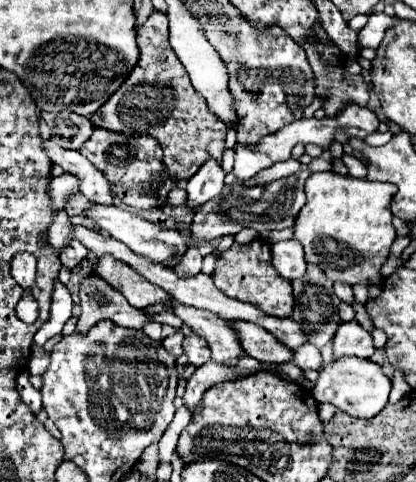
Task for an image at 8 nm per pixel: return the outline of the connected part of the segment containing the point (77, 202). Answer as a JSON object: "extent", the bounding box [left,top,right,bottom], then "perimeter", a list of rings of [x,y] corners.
{"extent":[66,194,98,230],"perimeter":[[[76,194],[76,196],[70,196],[68,198],[68,204],[66,204],[66,212],[68,212],[68,216],[70,216],[70,222],[74,222],[74,224],[84,224],[84,226],[88,226],[88,228],[94,228],[94,230],[98,230],[98,226],[92,226],[92,224],[88,224],[86,220],[84,220],[84,210],[90,206],[92,202],[86,198],[86,196],[82,196],[82,194]]]}

